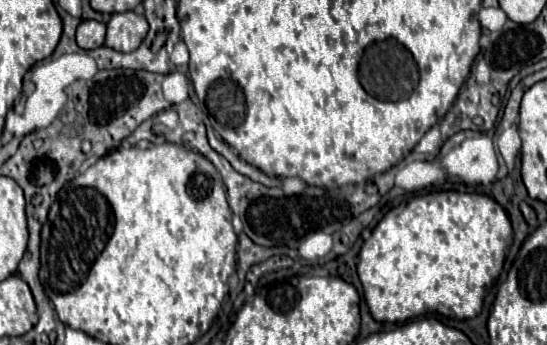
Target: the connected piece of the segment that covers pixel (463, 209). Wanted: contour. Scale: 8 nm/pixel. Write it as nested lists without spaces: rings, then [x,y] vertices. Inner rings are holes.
[[[432,191],[426,195],[418,195],[408,199],[406,203],[390,209],[380,223],[374,227],[372,235],[368,241],[364,241],[360,255],[358,255],[358,271],[360,271],[360,281],[362,281],[362,289],[364,289],[364,299],[368,303],[368,309],[372,313],[372,317],[376,321],[390,321],[390,323],[402,323],[406,319],[414,319],[414,317],[422,317],[422,315],[440,315],[440,317],[448,317],[448,319],[470,319],[476,317],[482,309],[482,301],[484,301],[484,293],[494,285],[494,281],[498,279],[502,265],[504,265],[504,257],[506,257],[506,249],[512,243],[512,225],[510,219],[506,215],[506,211],[488,195],[478,193],[467,193],[458,191]]]

